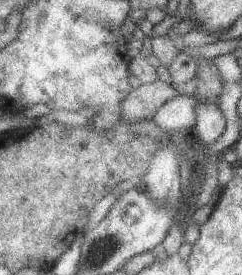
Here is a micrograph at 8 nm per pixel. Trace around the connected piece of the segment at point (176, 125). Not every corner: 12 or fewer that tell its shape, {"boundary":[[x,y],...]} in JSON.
{"boundary":[[196,94],[180,95],[154,121],[168,133],[197,126]]}

